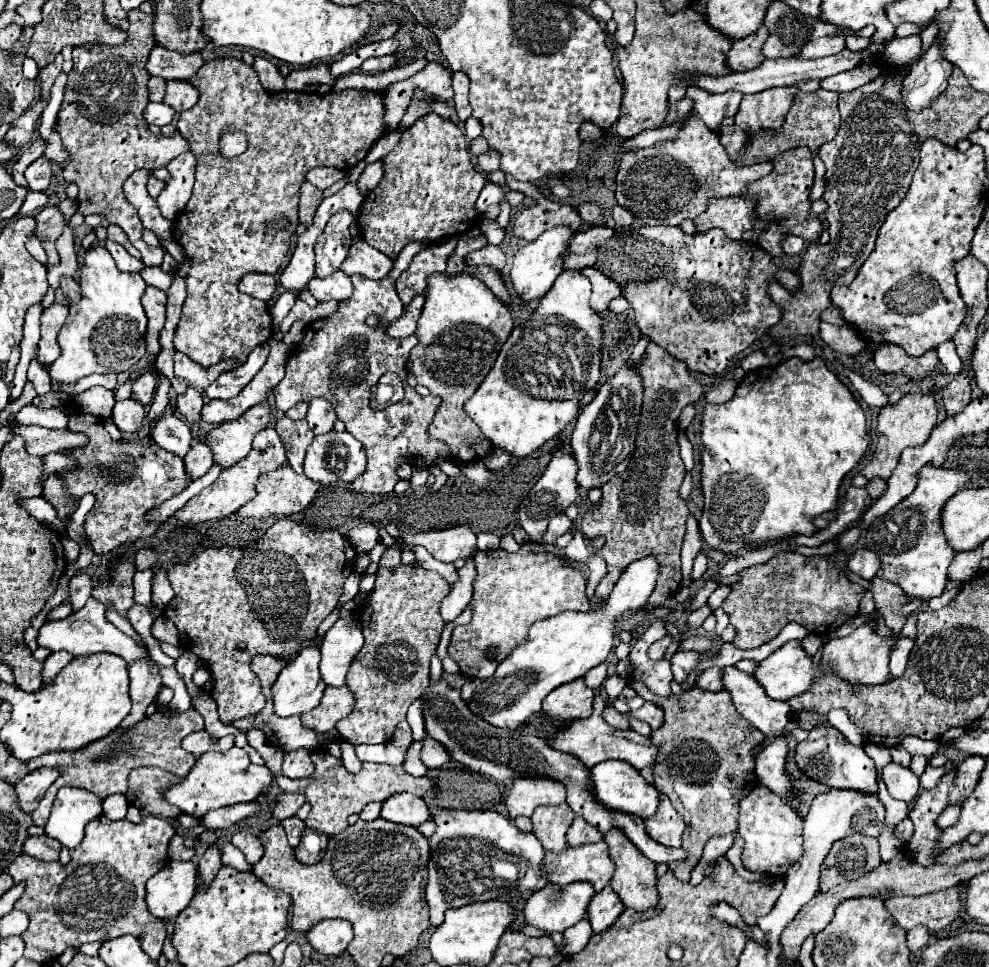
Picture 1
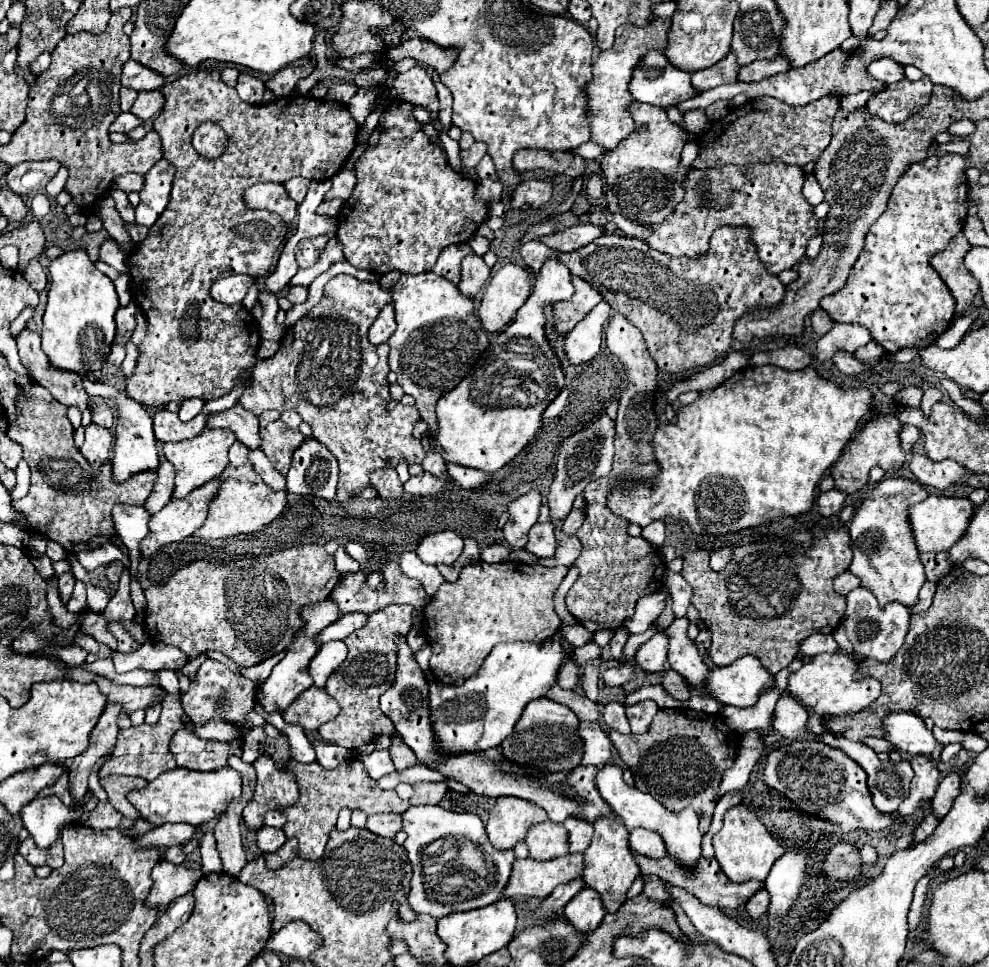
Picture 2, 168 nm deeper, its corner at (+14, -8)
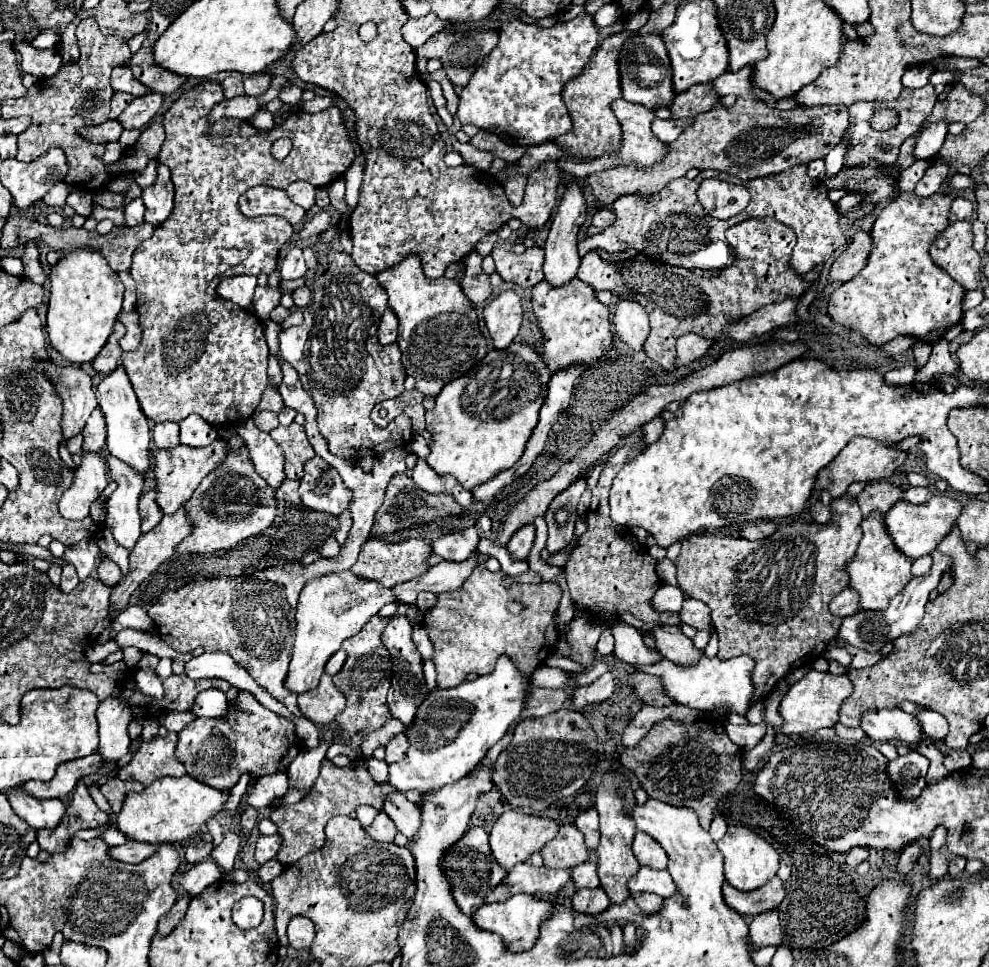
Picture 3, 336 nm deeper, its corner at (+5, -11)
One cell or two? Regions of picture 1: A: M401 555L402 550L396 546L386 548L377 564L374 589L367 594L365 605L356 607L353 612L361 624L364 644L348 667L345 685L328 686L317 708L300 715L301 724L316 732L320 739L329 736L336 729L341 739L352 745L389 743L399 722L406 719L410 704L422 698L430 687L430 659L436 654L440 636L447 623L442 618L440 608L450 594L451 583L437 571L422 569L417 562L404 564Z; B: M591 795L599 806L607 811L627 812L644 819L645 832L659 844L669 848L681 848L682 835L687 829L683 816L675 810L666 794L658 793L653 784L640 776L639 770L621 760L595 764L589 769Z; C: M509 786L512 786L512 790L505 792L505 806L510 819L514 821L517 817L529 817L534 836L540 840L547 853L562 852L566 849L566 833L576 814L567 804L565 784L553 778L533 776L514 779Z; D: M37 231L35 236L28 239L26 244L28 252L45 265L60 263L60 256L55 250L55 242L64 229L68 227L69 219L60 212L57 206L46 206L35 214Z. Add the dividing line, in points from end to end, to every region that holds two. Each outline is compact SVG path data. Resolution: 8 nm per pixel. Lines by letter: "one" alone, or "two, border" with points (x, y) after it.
A: two, border (345, 684), (353, 696), (354, 705), (351, 711), (335, 724), (335, 728)
B: two, border (660, 793), (655, 812), (644, 819)
C: two, border (566, 801), (564, 800), (556, 804), (539, 805), (529, 817)
D: two, border (35, 236), (41, 239), (47, 264)

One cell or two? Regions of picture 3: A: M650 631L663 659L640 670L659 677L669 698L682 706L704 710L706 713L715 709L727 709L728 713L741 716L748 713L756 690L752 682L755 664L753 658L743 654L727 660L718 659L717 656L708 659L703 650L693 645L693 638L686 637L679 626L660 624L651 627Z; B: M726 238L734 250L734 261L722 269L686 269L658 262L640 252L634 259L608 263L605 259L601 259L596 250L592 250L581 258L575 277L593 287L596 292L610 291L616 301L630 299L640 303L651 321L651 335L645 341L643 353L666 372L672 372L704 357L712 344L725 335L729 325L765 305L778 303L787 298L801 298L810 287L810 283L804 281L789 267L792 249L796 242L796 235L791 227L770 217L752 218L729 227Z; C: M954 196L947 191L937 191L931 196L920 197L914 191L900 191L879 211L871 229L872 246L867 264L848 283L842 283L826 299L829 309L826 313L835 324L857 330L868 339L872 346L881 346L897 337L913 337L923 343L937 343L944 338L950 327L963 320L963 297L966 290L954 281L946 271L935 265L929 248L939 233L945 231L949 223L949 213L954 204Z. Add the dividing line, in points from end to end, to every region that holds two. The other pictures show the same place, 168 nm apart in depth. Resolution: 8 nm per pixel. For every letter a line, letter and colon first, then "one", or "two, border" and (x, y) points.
A: two, border (702, 653), (699, 659), (691, 666), (685, 666), (668, 658), (663, 658)
B: two, border (712, 343), (699, 334), (685, 332), (676, 341), (674, 361), (676, 368)
C: one

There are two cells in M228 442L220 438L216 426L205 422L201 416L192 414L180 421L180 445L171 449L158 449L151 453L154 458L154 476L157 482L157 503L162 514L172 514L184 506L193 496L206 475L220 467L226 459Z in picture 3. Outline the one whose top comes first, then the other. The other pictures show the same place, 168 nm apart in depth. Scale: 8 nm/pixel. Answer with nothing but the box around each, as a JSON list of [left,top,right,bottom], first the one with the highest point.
[[180,414,220,447],[151,438,228,514]]

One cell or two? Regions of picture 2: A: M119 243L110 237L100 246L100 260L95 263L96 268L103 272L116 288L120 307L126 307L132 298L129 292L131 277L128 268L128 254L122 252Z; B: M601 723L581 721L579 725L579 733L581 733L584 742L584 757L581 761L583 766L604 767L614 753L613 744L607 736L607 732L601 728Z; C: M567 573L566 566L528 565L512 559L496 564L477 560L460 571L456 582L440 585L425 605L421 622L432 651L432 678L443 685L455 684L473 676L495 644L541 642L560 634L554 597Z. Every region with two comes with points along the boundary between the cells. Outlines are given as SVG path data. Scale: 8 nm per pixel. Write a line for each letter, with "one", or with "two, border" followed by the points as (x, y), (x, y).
A: two, border (99, 261), (103, 261), (115, 269), (127, 273)
B: one
C: one

